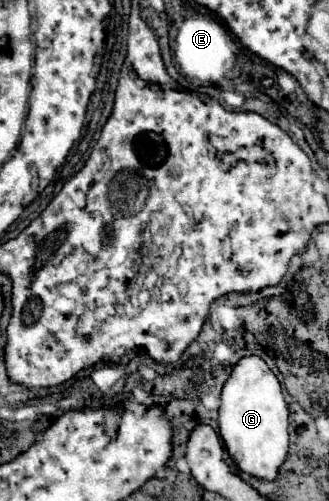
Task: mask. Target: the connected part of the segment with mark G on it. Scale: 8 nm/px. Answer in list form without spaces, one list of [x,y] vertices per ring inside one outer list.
[[[246,356],[234,366],[222,388],[218,428],[232,462],[242,472],[266,482],[276,480],[288,454],[288,406],[278,378],[262,358]]]

